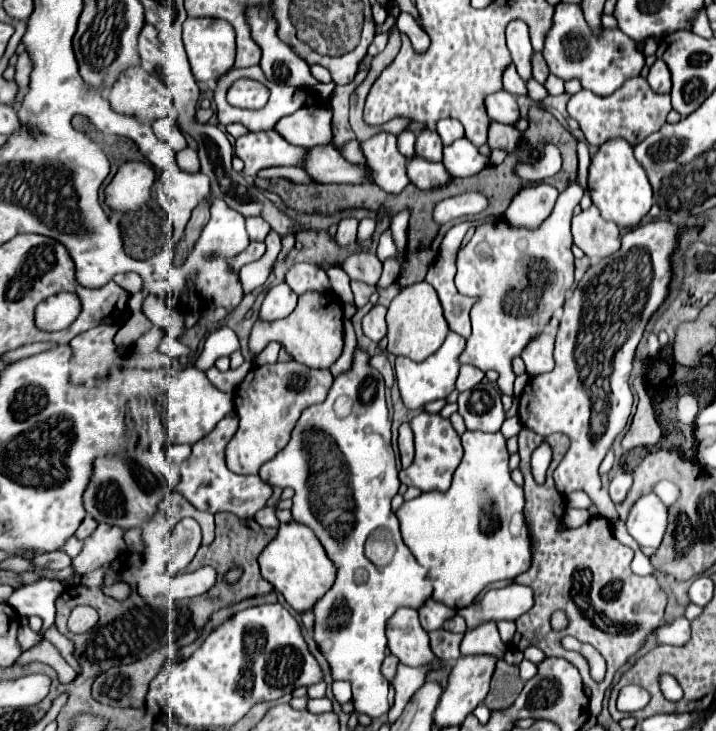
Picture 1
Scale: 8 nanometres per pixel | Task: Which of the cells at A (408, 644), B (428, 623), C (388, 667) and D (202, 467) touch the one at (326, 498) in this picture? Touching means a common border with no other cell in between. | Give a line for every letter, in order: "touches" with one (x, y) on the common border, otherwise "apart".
A: touches (391, 617)
B: touches (423, 602)
C: touches (381, 671)
D: touches (264, 480)

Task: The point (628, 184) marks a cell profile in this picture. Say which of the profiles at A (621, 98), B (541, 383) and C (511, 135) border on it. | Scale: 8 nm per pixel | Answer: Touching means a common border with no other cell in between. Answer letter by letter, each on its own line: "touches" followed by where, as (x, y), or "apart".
A: touches (616, 138)
B: touches (634, 226)
C: apart

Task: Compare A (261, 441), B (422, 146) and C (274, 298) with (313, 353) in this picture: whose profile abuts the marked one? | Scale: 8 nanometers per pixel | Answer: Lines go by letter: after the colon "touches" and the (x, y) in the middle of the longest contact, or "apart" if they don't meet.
A: touches (308, 367)
B: apart
C: touches (283, 317)

